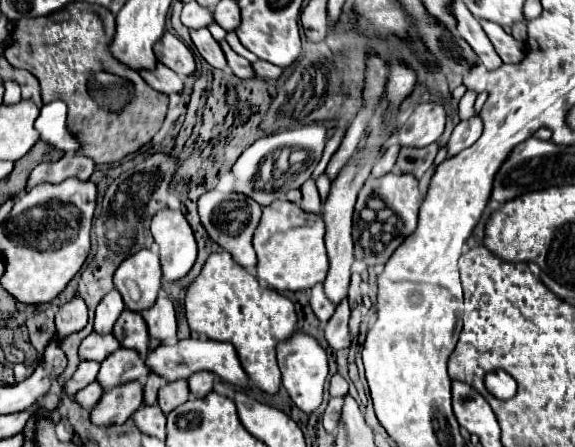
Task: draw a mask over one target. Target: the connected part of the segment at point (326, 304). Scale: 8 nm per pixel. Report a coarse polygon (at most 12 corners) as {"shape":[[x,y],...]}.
{"shape":[[322,284],[312,288],[314,314],[322,324],[330,320],[336,306],[326,298]]}

